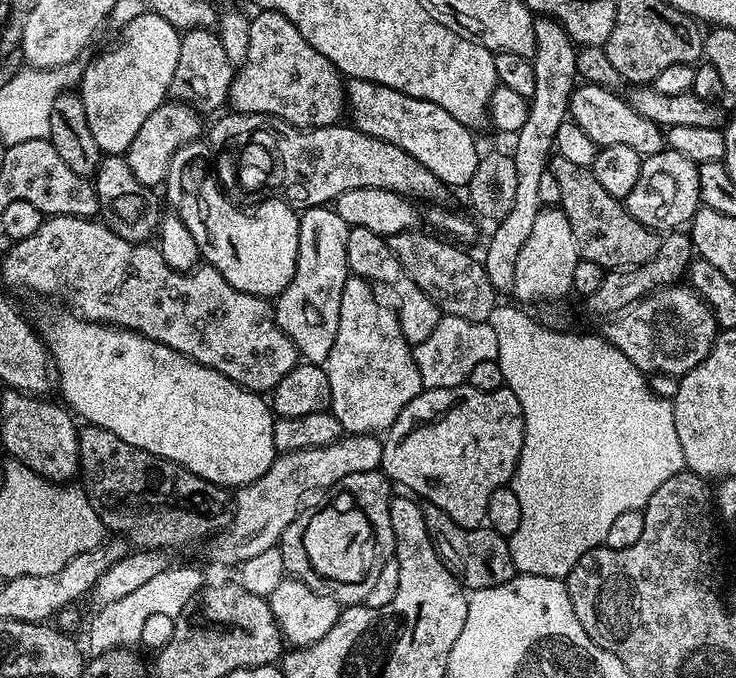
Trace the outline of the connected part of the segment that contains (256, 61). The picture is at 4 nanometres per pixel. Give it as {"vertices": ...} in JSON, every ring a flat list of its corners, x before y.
{"vertices":[[257,11,248,21,248,29,250,30,250,47,246,54,246,62,239,65,235,69,232,77,232,85,228,98,231,107,241,114,250,116,271,116,273,121,285,120,288,124,293,124,295,128,325,128,331,124,341,123,342,117,346,112,346,80,340,75,340,72,330,62,330,58,322,58,322,54,318,54,318,50,314,50,314,46,310,46,306,42,306,38,302,38,302,34,298,34,298,26,294,26,294,22,290,22,290,18,286,18,277,12]]}

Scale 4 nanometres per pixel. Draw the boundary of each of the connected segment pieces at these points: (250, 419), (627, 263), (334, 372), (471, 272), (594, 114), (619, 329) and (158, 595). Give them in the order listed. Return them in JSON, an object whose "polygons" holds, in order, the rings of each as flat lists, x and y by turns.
{"polygons":[[[64,310,64,313,56,314,45,322,44,328,42,327,42,339,44,345,52,353,52,361,56,364,58,392,59,395,64,395,63,403,81,421,84,419,84,422,91,427,110,430,110,434,118,434,122,442,130,442,130,446,138,446,138,450,146,450,150,454,158,454,158,458,166,458,170,462,180,464,183,468,190,469,194,474,206,478,211,484,220,485,225,490,239,490,244,485,262,478,262,474,266,474,266,470,270,470,270,466,276,460,278,453,274,446,274,426,272,425,274,413,269,401,261,393,251,392,249,388,243,388,238,382,226,378,226,374,218,374,218,370,210,366,202,366,186,354,162,342,146,338,141,332,132,332,128,328,116,328,113,324,98,324,92,320,83,320,70,310]],[[553,155,550,169,558,178,559,207,563,208,570,222,570,230,574,230,574,242,581,260,598,262,598,266,605,270,627,270,650,262,650,258,658,254,661,237,635,220,629,214,625,201,614,198,614,194,603,189,591,168,583,168,575,162,566,162,566,158]],[[349,275,342,290,338,334,326,361,330,378,330,411,345,433,357,436,387,433,398,414,422,391,413,345,402,334,391,307,376,297,377,289,361,276]],[[413,230,387,237,390,250,394,258,398,258,402,270,410,274,418,290,425,292,440,307,443,315,457,316,475,323,487,321,496,309,498,293,490,282,483,263,477,257,475,260,470,253,463,252,460,249,463,247,447,239,437,238,435,235,427,236,426,233,420,231]],[[581,83,572,89,572,99,568,101,568,114,571,123,577,124,597,146,630,146,630,150,638,150,640,156,653,156,664,151,666,136,659,124,650,122,650,118,642,118,628,105,623,95,613,89,603,88,601,84]],[[690,286,659,288,611,317,607,324,608,341,622,350,622,354,626,354,626,358,630,358,640,372,677,378,704,361,718,335,716,315]],[[169,566,162,574,154,574,150,582,126,594,126,598,118,598,118,602,105,604,99,609,100,613,93,618,92,625,88,628,87,651,95,657,115,648,139,645,142,626,153,614,166,614,173,618,179,616,180,611,190,602,190,598,198,595,205,584,206,579,204,580,203,574,196,568]]]}

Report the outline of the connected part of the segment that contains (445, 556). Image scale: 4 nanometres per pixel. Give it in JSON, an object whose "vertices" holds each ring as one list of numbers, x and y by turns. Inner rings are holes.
{"vertices":[[425,503,423,510,426,530,430,534,433,546,436,547,436,553,465,589,502,586,502,582,510,582,510,578,517,575,514,562,510,558,507,539,499,536,492,528,458,526,458,522,454,522,445,512,438,510,438,506,430,503]]}

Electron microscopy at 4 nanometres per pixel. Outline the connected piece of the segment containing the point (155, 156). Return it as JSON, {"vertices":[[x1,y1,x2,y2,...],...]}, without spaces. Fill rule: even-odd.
{"vertices":[[171,98,165,99,163,104,154,110,142,122,138,134,134,134,134,142,130,142,127,150,128,165,130,170,134,170,134,178,142,182,147,188,155,189,156,184,163,185,168,179,170,162,182,146,197,143,201,139,200,131,203,130,204,124,201,113,197,112,188,104,181,104,180,101]]}

